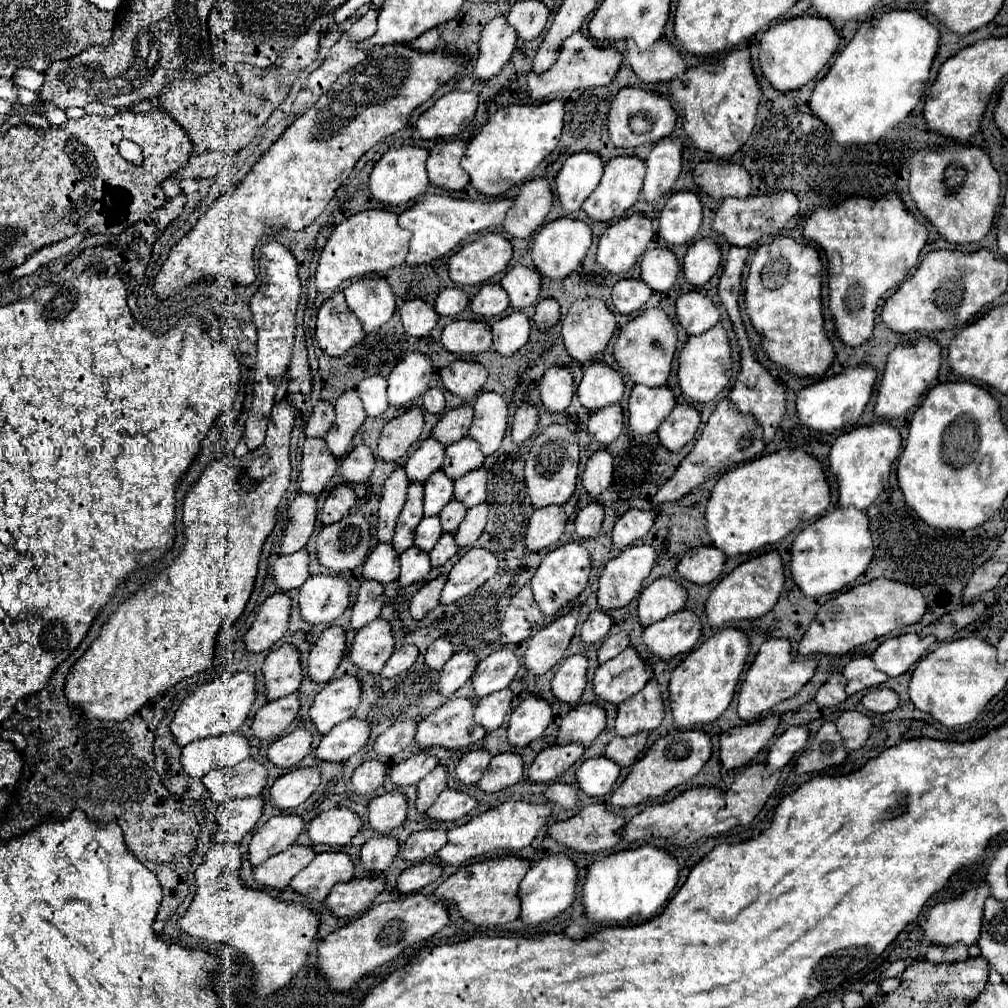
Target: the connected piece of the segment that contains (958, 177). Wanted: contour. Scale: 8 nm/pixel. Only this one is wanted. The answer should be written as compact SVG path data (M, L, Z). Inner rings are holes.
M934 148L918 150L910 164L910 196L922 216L952 244L980 242L992 228L994 210L1000 202L1000 176L990 156L978 148Z

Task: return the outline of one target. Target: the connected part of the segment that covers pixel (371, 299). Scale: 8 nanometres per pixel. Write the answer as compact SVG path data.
M364 278L352 282L344 294L348 308L356 312L366 332L386 324L396 310L396 294L384 278Z

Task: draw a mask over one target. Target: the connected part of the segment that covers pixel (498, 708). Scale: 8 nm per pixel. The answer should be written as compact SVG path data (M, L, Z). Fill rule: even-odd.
M504 688L500 692L494 692L486 698L480 698L476 702L476 712L474 718L478 724L482 724L488 732L496 730L502 726L506 712L510 710L510 702L512 702L512 692L510 688Z

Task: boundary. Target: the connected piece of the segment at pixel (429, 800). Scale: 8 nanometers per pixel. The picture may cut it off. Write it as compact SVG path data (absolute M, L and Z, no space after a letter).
M438 764L418 782L418 798L416 798L418 812L426 812L434 804L438 794L446 788L446 782L448 782L448 768L444 764Z

